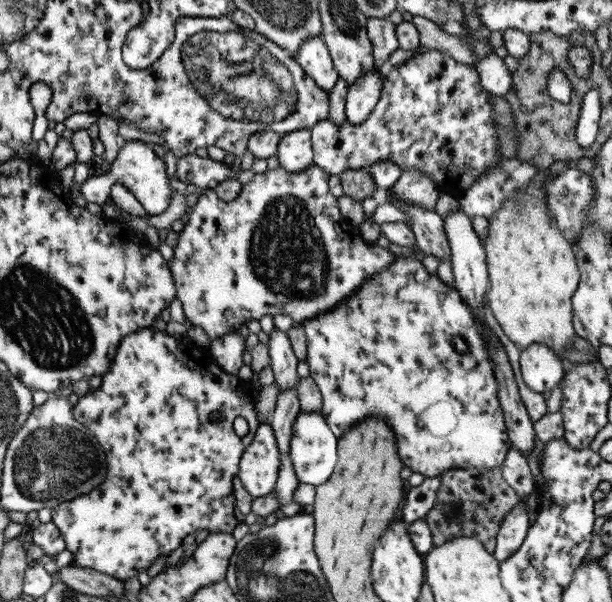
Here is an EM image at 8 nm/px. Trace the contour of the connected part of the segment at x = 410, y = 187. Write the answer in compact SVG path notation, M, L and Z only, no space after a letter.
M405 170L391 187L391 196L401 204L421 204L425 210L434 210L440 191L429 174L419 170Z

